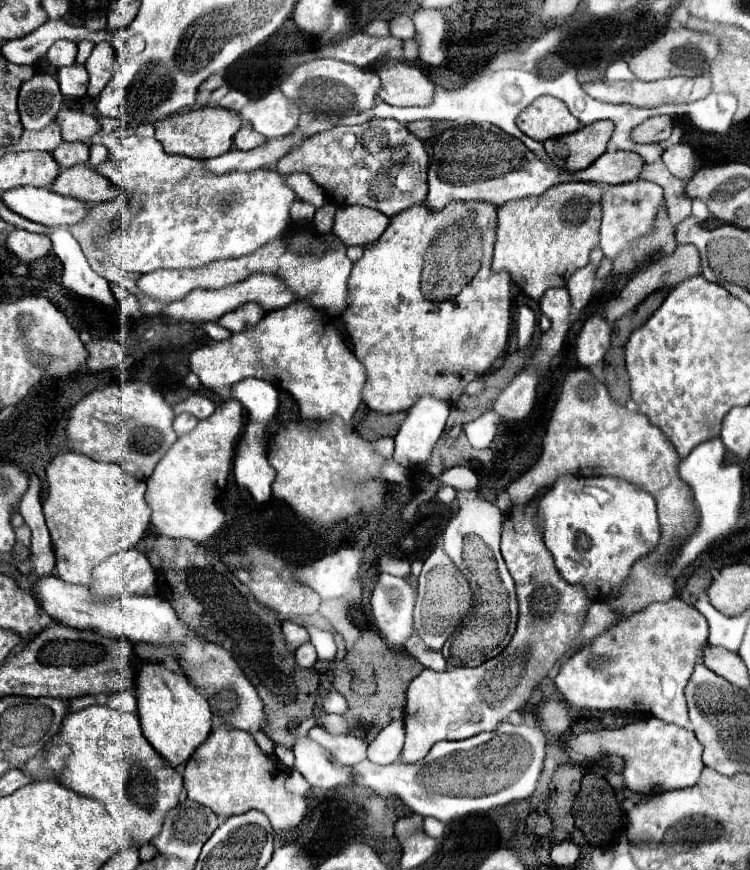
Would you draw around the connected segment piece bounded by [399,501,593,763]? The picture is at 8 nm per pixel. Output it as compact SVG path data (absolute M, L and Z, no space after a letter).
M537 501L513 505L505 515L501 553L517 587L517 631L497 657L479 667L453 667L443 673L425 669L411 681L405 707L407 737L399 763L421 761L441 739L467 739L483 731L495 731L511 711L527 703L531 691L549 669L573 649L573 641L585 619L585 609L593 603L581 585L563 581L555 569L537 521Z

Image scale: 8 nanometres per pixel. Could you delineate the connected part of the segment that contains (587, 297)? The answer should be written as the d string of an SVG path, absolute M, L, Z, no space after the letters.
M591 263L575 271L573 277L567 281L567 289L571 293L571 319L575 319L579 311L591 301L593 285L595 285L595 267Z

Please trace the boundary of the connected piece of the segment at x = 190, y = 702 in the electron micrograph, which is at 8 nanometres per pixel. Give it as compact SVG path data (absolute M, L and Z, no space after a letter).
M141 663L137 675L137 703L139 719L145 739L155 747L155 751L171 765L179 767L189 761L195 749L211 733L211 705L207 697L199 695L195 687L189 685L189 679L181 673L169 671L159 663Z

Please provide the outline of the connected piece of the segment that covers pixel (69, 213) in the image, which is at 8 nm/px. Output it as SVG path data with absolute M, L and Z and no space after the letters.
M19 187L11 191L3 191L1 197L11 211L47 227L75 225L83 219L83 215L89 213L87 203L57 195L51 189Z

